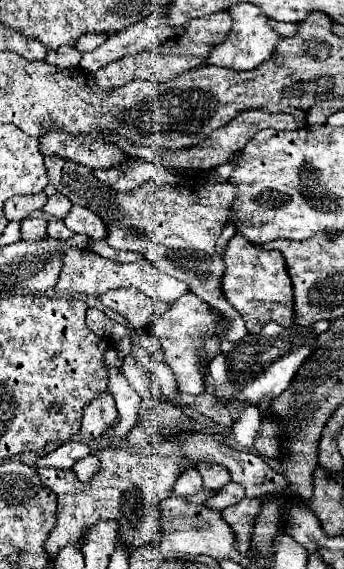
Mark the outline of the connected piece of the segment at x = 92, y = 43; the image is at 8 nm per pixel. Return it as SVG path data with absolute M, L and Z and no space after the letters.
M87 33L87 35L79 37L79 43L75 47L81 53L85 53L85 51L91 51L91 49L97 49L105 39L107 39L107 35L103 35L103 33Z

